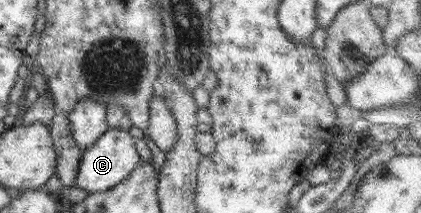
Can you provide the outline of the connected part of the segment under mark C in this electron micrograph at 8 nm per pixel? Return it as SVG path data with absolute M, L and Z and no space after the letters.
M108 128L84 150L78 166L76 186L82 187L88 193L96 193L105 192L123 182L141 161L135 149L135 141L129 131Z

